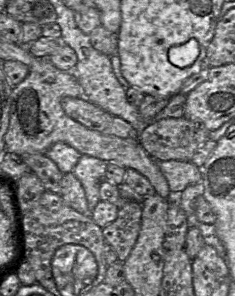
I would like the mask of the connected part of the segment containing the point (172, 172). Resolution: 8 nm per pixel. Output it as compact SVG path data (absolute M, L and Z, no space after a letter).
M156 161L172 194L180 194L189 185L202 181L201 168L185 161Z

